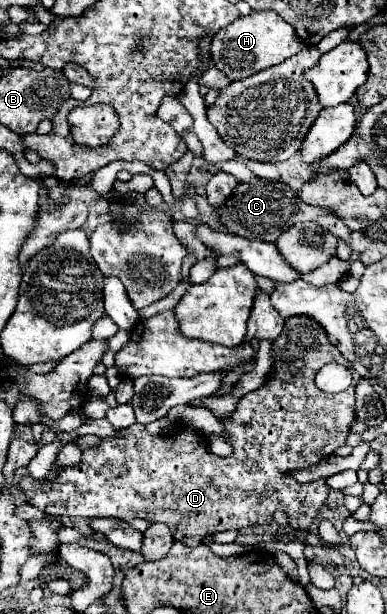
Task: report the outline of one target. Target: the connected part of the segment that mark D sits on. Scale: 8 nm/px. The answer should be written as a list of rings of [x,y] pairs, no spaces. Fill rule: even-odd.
[[[288,318],[282,334],[272,346],[274,362],[278,366],[294,366],[298,378],[274,378],[258,390],[246,394],[232,418],[222,422],[226,426],[226,440],[234,446],[234,454],[220,458],[208,450],[206,434],[194,426],[178,426],[178,436],[170,434],[148,434],[144,426],[130,426],[124,436],[104,438],[98,448],[88,448],[82,452],[82,462],[76,468],[62,470],[56,482],[32,480],[30,476],[20,480],[20,490],[28,496],[28,502],[38,510],[46,510],[50,516],[84,516],[84,518],[118,518],[134,520],[142,518],[146,522],[162,522],[170,528],[174,540],[186,546],[198,546],[206,534],[240,530],[246,526],[268,524],[276,510],[286,512],[288,522],[294,530],[308,530],[316,514],[326,502],[330,488],[326,480],[316,480],[310,486],[300,486],[294,478],[284,476],[286,472],[308,468],[318,464],[322,458],[332,456],[338,446],[346,444],[350,426],[354,422],[354,384],[340,394],[326,394],[316,388],[316,372],[328,364],[338,362],[346,366],[346,360],[334,346],[330,346],[326,334],[310,318]]]

